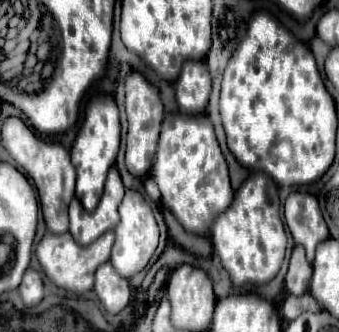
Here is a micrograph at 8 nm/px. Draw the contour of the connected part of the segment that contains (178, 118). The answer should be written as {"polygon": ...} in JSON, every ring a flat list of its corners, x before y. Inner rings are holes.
{"polygon":[[165,114,151,176,161,190,161,204,173,212,187,232,199,236,209,234,217,214,225,212,233,200,227,164,215,138,213,124,205,114]]}

